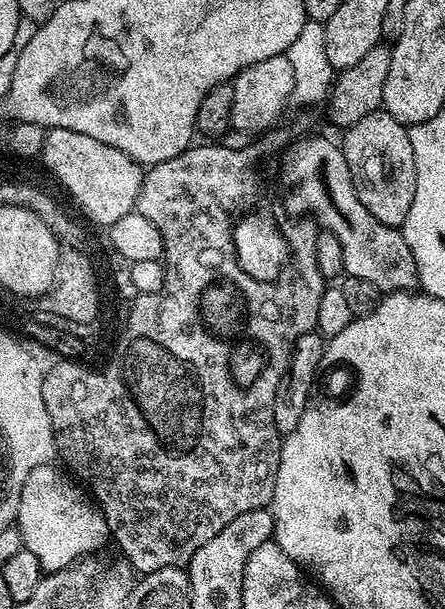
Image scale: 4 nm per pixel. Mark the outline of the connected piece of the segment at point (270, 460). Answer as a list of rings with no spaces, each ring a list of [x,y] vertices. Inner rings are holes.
[[[272,136],[257,137],[242,148],[226,148],[221,144],[215,146],[193,144],[178,156],[162,160],[158,165],[149,166],[144,170],[135,213],[146,216],[146,220],[150,220],[150,224],[154,224],[154,228],[162,232],[164,283],[162,288],[158,288],[158,292],[139,295],[130,303],[128,318],[132,326],[136,326],[136,362],[112,362],[112,370],[108,370],[108,374],[84,374],[84,370],[76,370],[76,365],[71,360],[65,360],[54,363],[42,374],[42,400],[50,416],[50,428],[54,432],[59,461],[90,491],[91,497],[104,515],[111,541],[114,546],[116,542],[117,548],[120,549],[117,551],[140,576],[171,566],[187,567],[194,552],[198,552],[198,548],[202,548],[206,540],[214,540],[214,536],[218,536],[218,532],[222,532],[222,528],[226,528],[230,520],[242,516],[242,512],[263,510],[272,501],[282,441],[282,435],[274,428],[276,395],[281,391],[282,379],[287,375],[288,361],[298,336],[311,334],[316,330],[318,304],[322,304],[326,280],[294,278],[294,262],[284,262],[286,258],[284,244],[286,246],[290,244],[284,238],[317,236],[318,227],[308,216],[300,216],[293,220],[283,205],[276,203],[275,206],[268,199],[268,194],[264,191],[264,177],[268,174],[267,162],[276,153],[277,157],[282,150],[278,139],[268,137]],[[196,214],[216,214],[216,222],[220,225],[220,231],[217,234],[206,235],[197,250]]]

